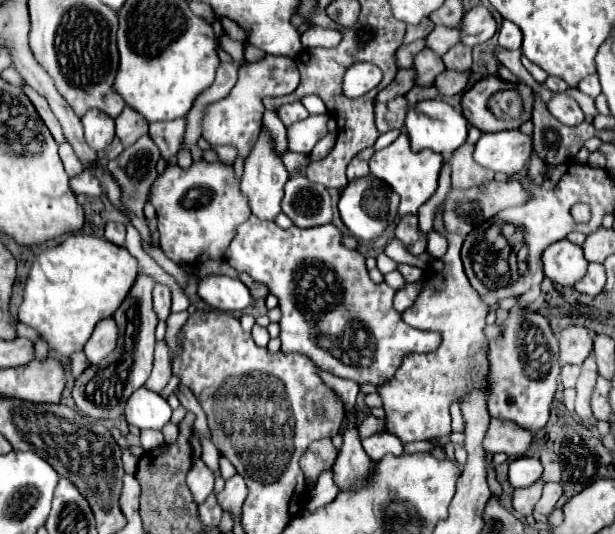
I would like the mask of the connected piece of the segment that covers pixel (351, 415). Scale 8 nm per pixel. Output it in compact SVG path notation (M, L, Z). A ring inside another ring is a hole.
M344 402L346 408L346 430L344 430L344 442L342 448L338 450L338 458L332 466L334 472L334 482L338 488L354 488L360 486L360 478L366 478L372 472L372 460L364 452L360 444L360 434L356 430L358 414L352 406Z

